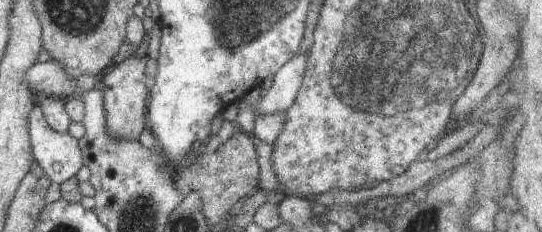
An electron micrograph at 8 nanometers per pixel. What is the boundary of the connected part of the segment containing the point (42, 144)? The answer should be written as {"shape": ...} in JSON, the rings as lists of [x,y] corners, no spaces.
{"shape":[[[38,104],[31,110],[29,126],[33,157],[50,181],[63,184],[75,177],[83,166],[78,140],[68,132],[55,132],[45,122]]]}

